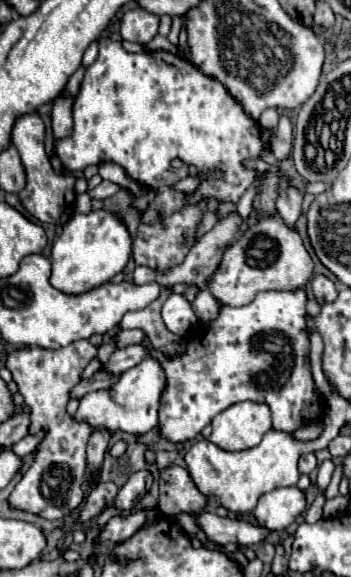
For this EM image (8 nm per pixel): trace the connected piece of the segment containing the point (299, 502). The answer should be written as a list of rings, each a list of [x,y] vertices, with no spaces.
[[[297,486],[275,488],[259,498],[253,514],[261,526],[269,530],[283,530],[305,510],[305,506],[305,492]]]

